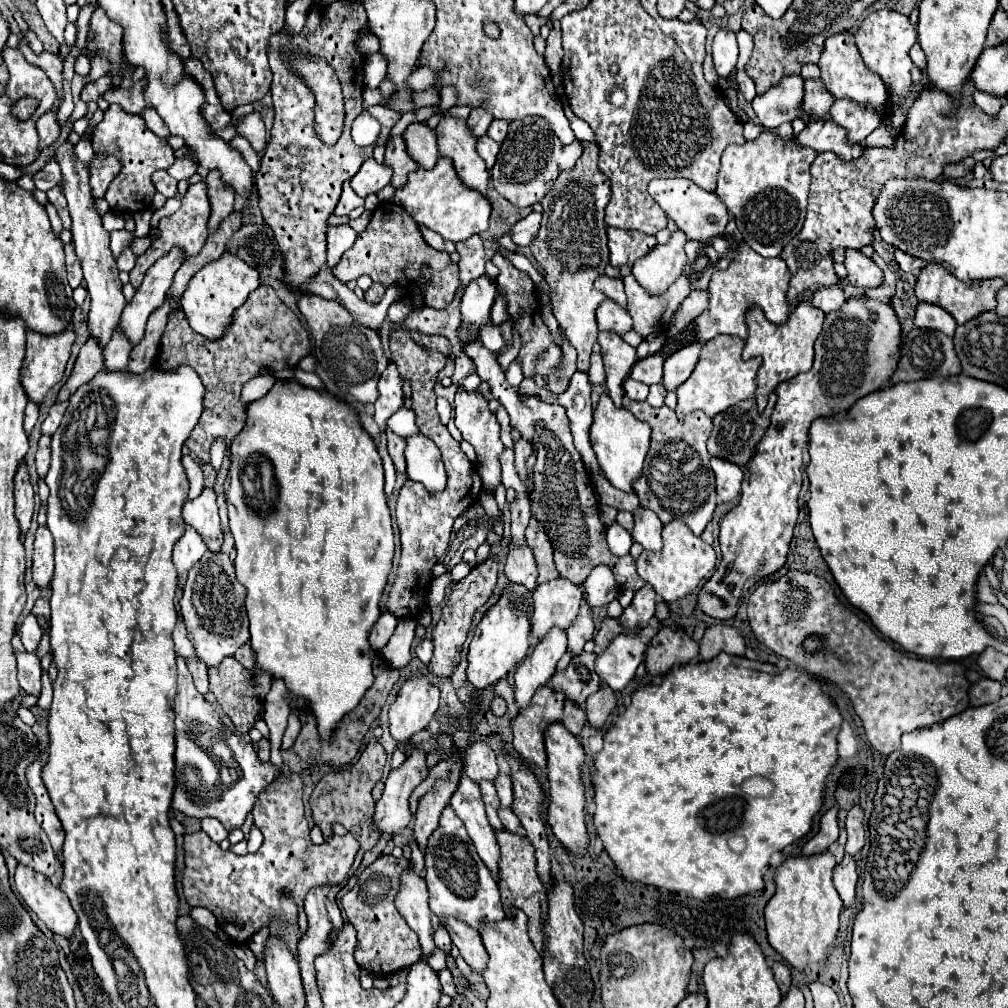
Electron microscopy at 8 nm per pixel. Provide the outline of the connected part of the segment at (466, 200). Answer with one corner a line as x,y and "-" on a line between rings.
441,158
431,170
419,168
411,172
407,184
395,190
395,204
399,204
419,226
437,232
443,240
461,242
489,228
491,202
479,192
467,188
463,182
459,182
453,164
447,158

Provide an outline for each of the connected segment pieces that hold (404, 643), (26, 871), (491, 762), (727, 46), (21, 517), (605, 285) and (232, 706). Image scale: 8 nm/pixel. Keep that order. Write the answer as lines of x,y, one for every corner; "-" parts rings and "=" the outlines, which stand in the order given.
403,620
403,624
397,624
397,630
387,642
387,646
379,650
379,656
383,656
389,668
401,670
409,666
413,638
415,638
415,620
=
21,864
15,872
15,888
27,908
35,912
53,934
71,940
77,928
77,914
63,890
53,886
45,876
39,876
39,872
=
475,742
473,746
467,748
465,754
465,774
473,780
473,782
495,782
499,776
499,766
497,766
497,756
495,752
485,744
485,742
=
721,28
713,38
713,64
719,76
729,76
737,64
737,40
735,32
729,28
=
25,462
19,464
15,474
15,516
25,534
33,516
33,486
29,482
29,470
=
603,274
595,280
595,288
603,292
607,298
611,298
613,302
617,302
621,308
627,308
627,296
625,296
621,278
609,278
=
233,656
223,658
223,662
215,668
209,668
209,688
215,694
217,702
221,704
223,712
231,718
235,728
245,734
253,728
253,722
263,718
263,700
271,690
271,676
261,672
259,668
243,668

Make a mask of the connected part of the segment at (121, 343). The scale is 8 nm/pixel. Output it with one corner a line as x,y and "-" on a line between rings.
117,328
115,336
107,344
107,348
103,348
105,372
125,372
127,370
129,352
131,352
131,344
129,344
129,340

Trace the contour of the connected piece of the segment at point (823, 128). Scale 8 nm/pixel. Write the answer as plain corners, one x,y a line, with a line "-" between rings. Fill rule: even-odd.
829,118
811,120
805,126
805,130
797,136
797,142
805,148
813,148
817,154
819,152
835,152
843,160
853,160
863,152
863,146
849,144
843,128
839,128

